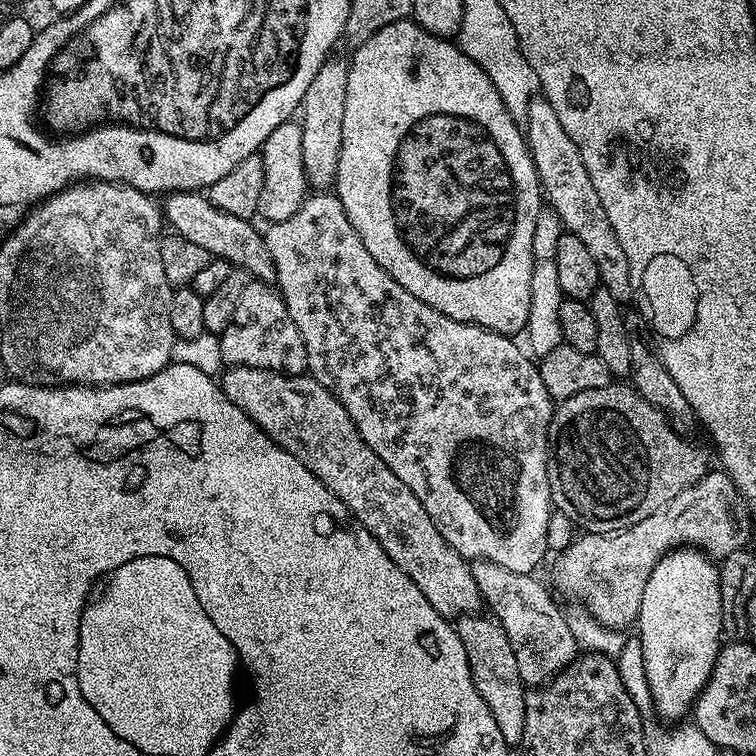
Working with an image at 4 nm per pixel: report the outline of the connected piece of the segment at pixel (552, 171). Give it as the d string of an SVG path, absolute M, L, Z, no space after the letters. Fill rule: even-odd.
M543 94L536 95L528 107L526 139L532 160L536 163L543 195L558 214L563 231L574 234L574 238L579 238L590 250L594 263L598 265L600 287L608 288L621 306L627 305L627 300L629 303L634 296L630 262L626 262L628 252L622 250L618 234L614 234L612 220L606 218L606 210L602 210L598 190L594 190L594 180L586 174L586 164L582 162L582 154L578 154L574 138L566 134L562 122L558 122L558 114L554 114L554 106L550 106Z

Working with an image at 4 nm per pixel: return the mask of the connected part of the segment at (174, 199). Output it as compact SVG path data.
M199 191L194 192L170 192L162 200L162 216L175 235L182 238L190 238L197 246L206 246L206 250L214 258L220 256L229 260L232 266L248 273L249 277L265 282L275 281L276 264L268 249L268 241L255 228L252 220L234 218L234 214L226 214L218 210L210 201L207 195Z

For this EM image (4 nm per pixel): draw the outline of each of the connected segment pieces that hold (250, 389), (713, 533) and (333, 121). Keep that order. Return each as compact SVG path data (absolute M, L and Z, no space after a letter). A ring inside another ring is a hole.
M237 364L225 367L218 383L234 406L241 408L276 445L294 454L302 466L309 468L348 507L354 519L380 543L382 550L386 550L386 554L410 577L414 586L426 594L426 602L430 602L440 616L459 618L481 611L480 591L472 577L469 561L460 556L458 550L451 548L446 538L442 538L422 502L418 502L406 482L402 482L402 478L398 478L398 474L394 474L394 470L390 470L390 466L386 466L386 462L382 462L382 458L378 458L378 454L374 454L372 447L360 437L360 431L348 410L330 390L309 374L284 376L280 372Z
M723 470L709 471L693 488L682 490L666 502L666 506L658 506L654 514L642 518L632 528L623 528L620 532L584 532L577 535L570 546L555 557L556 565L552 568L551 583L556 583L555 591L568 600L577 600L587 615L593 616L604 628L613 630L627 629L627 624L637 623L642 594L646 594L646 582L654 574L654 568L663 556L675 552L677 548L695 548L713 561L719 562L726 554L734 554L734 550L745 547L752 536L752 520L747 507L742 503L734 482Z
M336 54L329 55L318 74L314 74L314 82L306 86L306 94L298 109L302 130L302 170L306 170L308 186L312 190L331 189L338 178L338 158L342 150L342 114L346 114L348 65L347 59L339 60Z

